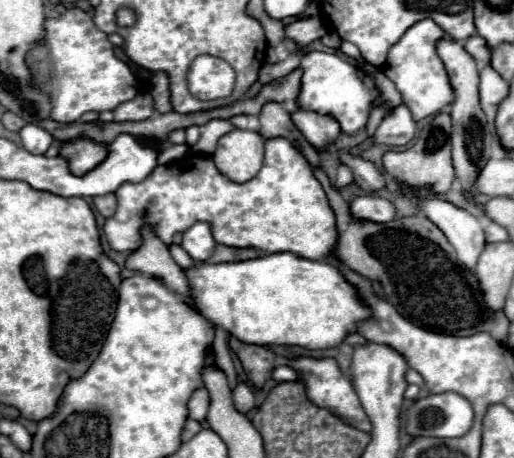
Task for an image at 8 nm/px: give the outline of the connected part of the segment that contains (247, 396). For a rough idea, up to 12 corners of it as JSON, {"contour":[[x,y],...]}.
{"contour":[[244,383],[232,391],[240,413],[254,407],[254,393]]}

